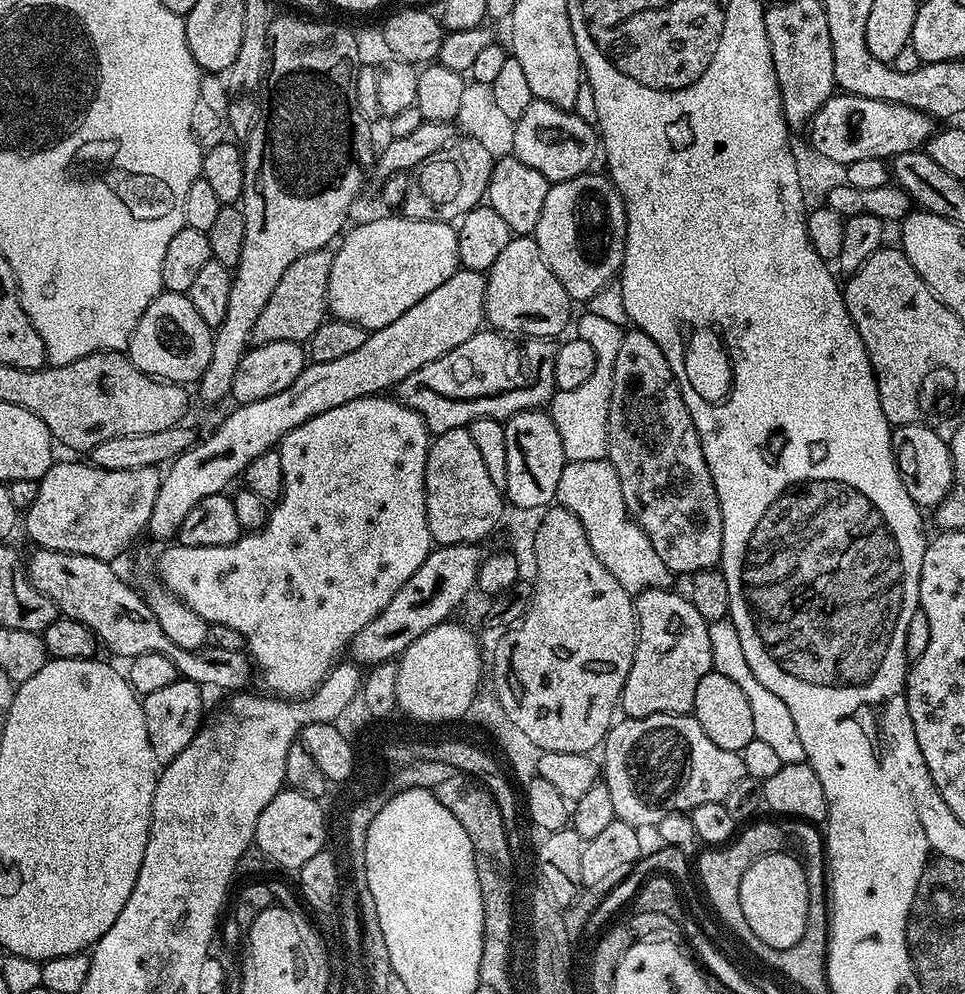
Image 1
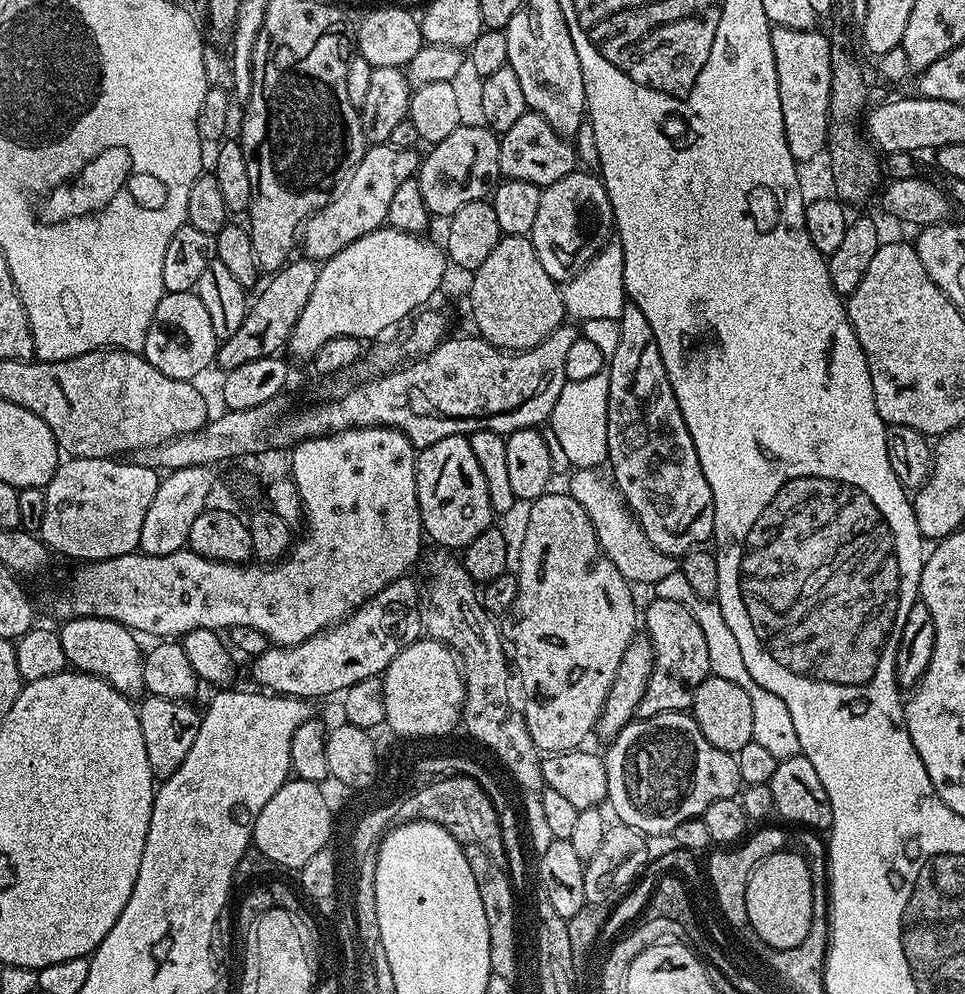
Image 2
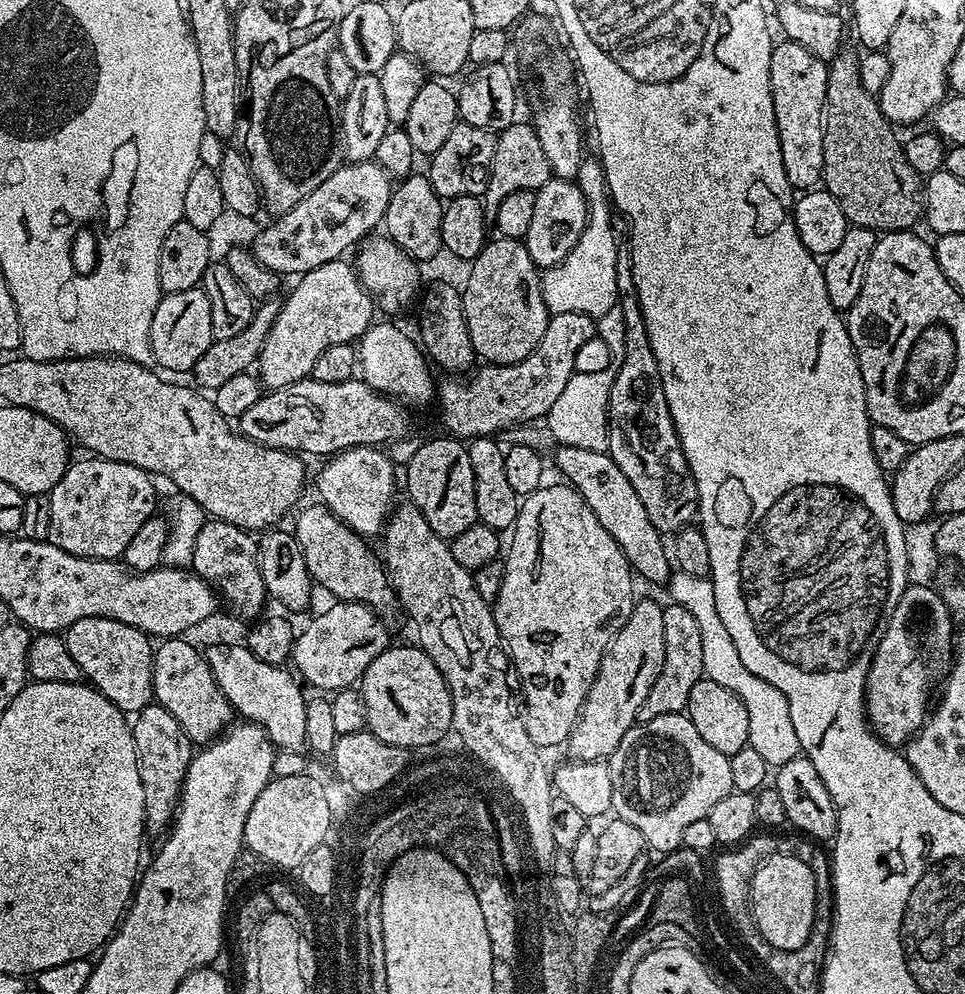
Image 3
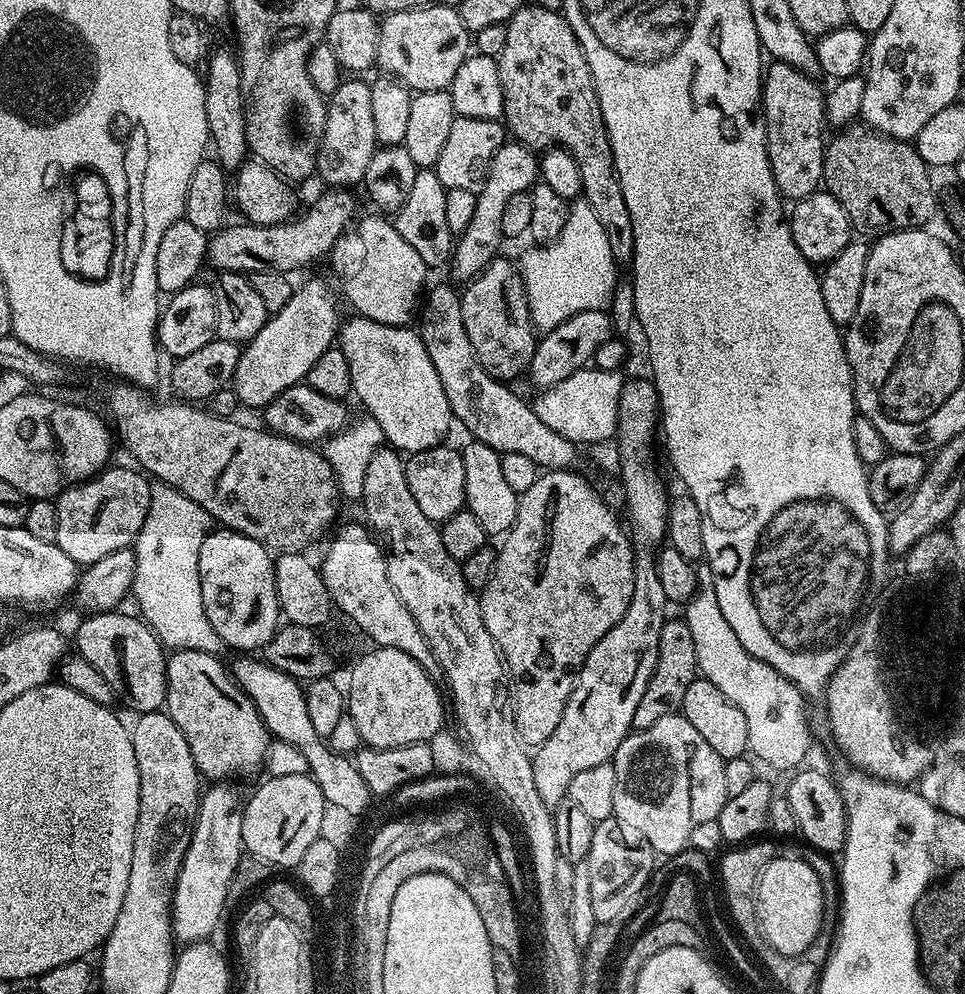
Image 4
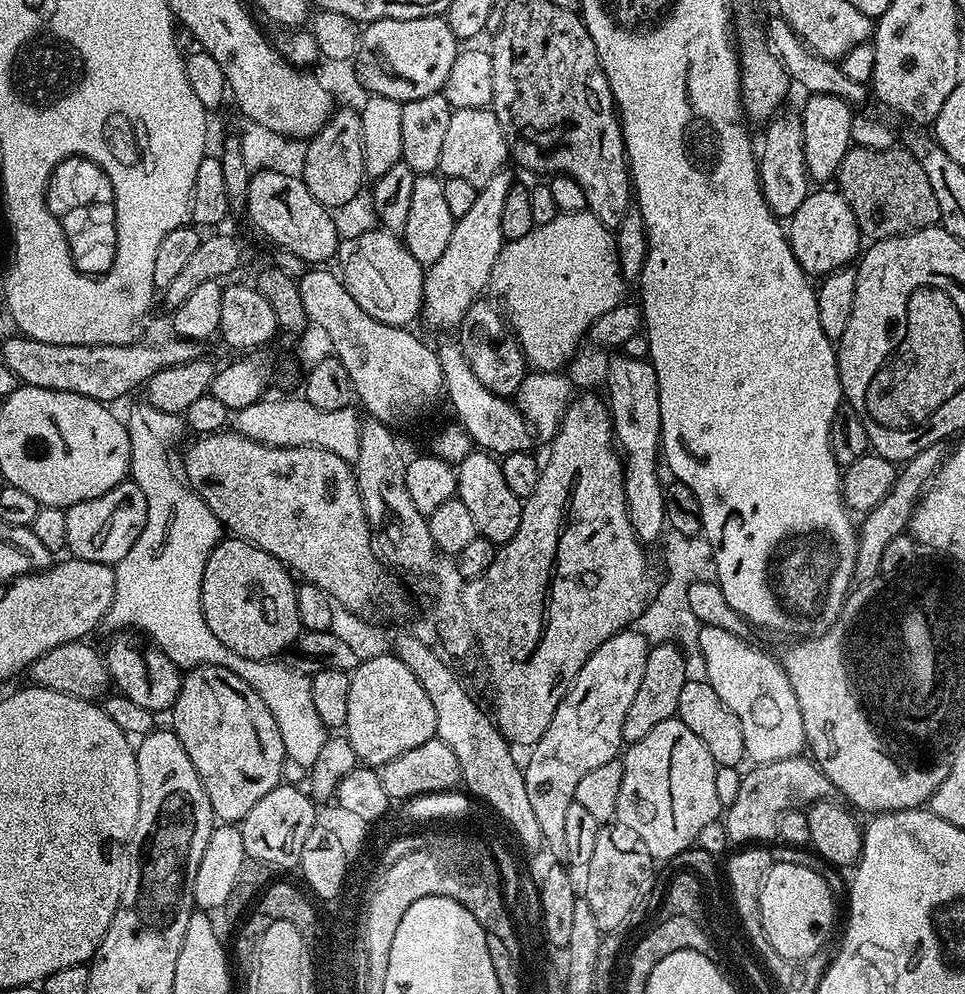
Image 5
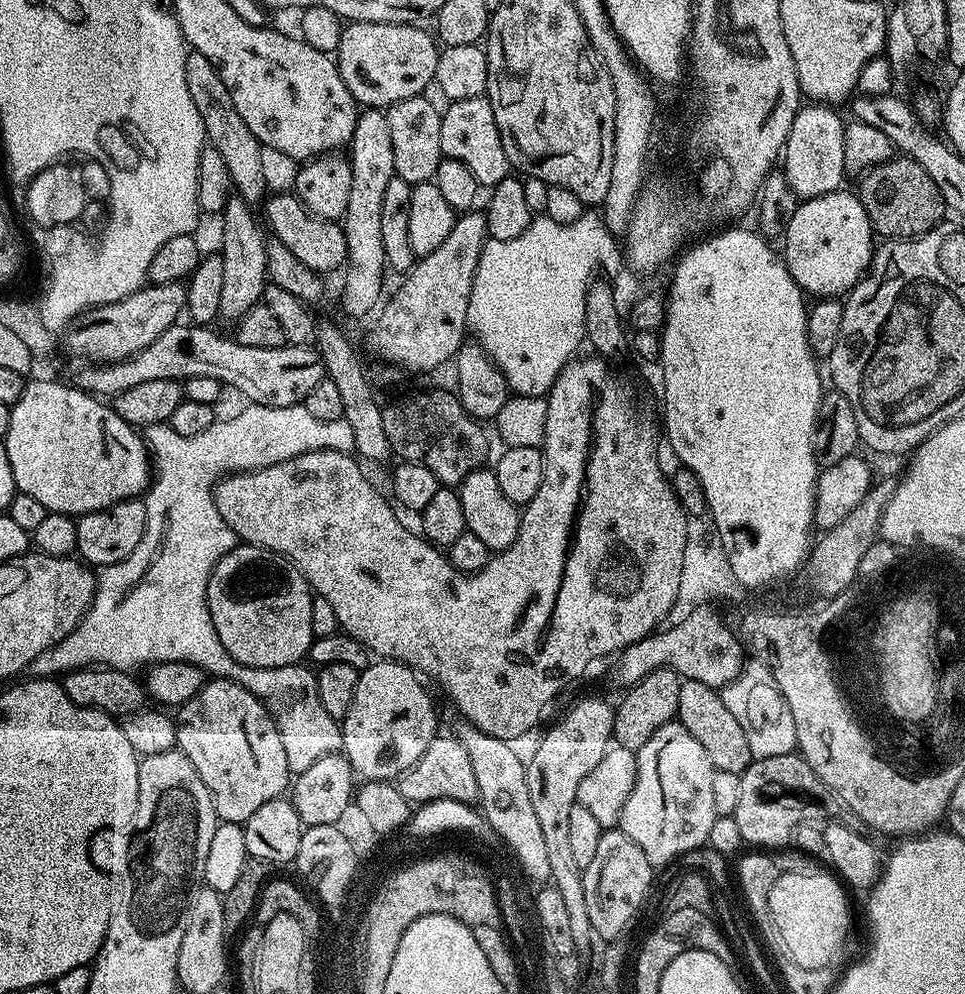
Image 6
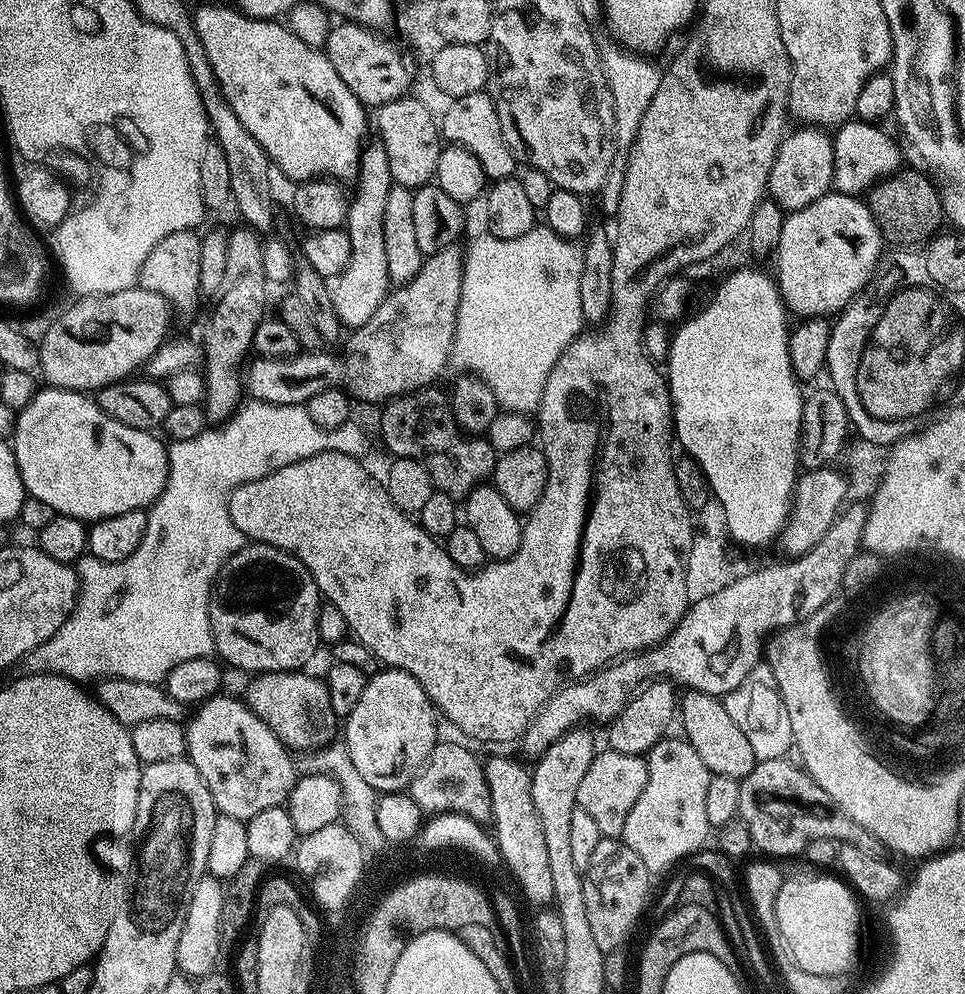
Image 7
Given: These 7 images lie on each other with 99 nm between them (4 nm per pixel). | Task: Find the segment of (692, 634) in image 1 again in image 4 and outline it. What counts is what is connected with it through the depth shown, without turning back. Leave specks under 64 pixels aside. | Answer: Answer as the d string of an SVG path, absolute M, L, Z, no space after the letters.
M665 619L662 626L662 638L658 638L658 662L650 682L646 682L646 694L638 701L638 710L634 710L633 729L637 732L646 730L658 722L658 718L675 716L680 712L682 698L686 698L686 690L690 682L698 679L696 655L694 654L694 638L690 634L690 626L684 619Z

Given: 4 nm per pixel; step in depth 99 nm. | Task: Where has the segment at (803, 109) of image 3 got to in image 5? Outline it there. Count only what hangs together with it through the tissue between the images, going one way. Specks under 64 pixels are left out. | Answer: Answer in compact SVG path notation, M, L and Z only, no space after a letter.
M781 110L767 121L765 128L768 129L764 132L764 141L758 144L760 189L766 198L766 206L777 218L791 218L798 206L806 202L810 191L810 177L804 165L800 113L796 110Z

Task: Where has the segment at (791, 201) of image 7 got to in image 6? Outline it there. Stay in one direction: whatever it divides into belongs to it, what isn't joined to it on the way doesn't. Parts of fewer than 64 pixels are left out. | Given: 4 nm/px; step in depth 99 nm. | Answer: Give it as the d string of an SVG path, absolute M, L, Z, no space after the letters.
M808 102L800 109L790 126L790 134L784 143L782 171L788 188L801 201L812 200L822 194L830 194L841 187L846 179L844 171L844 130L846 120L835 107Z

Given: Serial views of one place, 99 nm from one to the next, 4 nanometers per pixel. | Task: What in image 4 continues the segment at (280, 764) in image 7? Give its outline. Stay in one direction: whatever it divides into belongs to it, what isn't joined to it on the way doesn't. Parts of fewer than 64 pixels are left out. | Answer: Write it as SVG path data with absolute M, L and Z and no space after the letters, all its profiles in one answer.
M181 648L168 656L166 666L166 698L164 699L168 717L182 730L182 738L194 754L196 768L208 782L220 782L232 778L235 772L256 772L268 756L268 727L262 722L254 702L241 690L231 671L220 661L219 655L202 650Z

